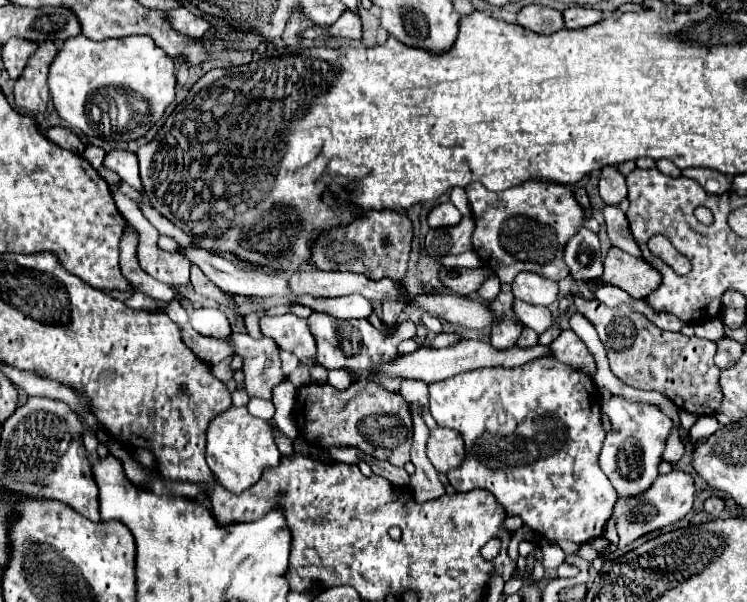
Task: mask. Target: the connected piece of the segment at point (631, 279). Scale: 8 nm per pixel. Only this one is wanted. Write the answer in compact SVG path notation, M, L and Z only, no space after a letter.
M610 247L610 251L606 253L602 281L624 289L634 299L644 299L646 295L650 295L650 291L658 287L660 279L662 277L658 275L658 271L644 259L626 255L616 247Z

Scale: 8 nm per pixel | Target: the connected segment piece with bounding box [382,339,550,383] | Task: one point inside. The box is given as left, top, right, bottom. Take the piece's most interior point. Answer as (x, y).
(431, 365)

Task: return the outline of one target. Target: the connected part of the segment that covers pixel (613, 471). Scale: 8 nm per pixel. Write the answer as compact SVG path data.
M610 395L606 401L602 401L602 413L610 417L614 431L606 435L600 451L600 467L612 481L618 495L638 495L658 477L660 455L674 423L656 405L632 403L622 395Z

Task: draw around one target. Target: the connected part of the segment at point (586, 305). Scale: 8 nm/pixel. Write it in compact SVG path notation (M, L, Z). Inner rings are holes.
M578 299L576 311L596 327L600 341L610 347L610 369L620 381L634 389L658 391L672 399L680 409L694 415L714 415L720 409L724 395L718 381L720 371L714 365L714 341L662 331L646 321L644 315L634 313L628 307L608 309L598 299Z

